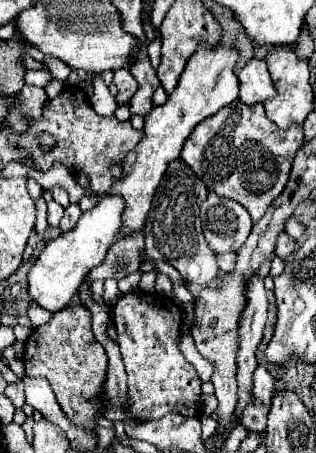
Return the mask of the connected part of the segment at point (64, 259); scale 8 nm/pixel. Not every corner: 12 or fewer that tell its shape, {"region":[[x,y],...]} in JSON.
{"region":[[100,197],[50,241],[28,295],[56,313],[120,241],[122,197]]}

